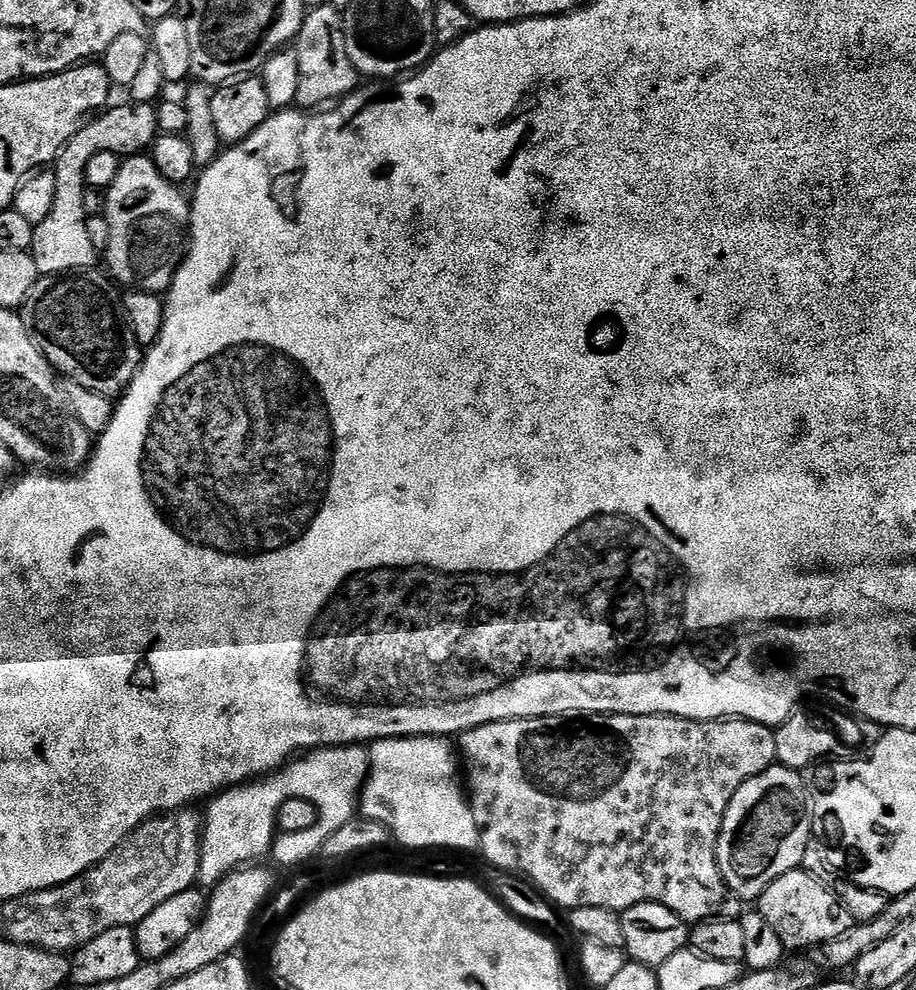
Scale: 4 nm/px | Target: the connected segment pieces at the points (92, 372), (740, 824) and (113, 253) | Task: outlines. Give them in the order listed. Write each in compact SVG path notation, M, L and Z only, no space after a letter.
M89 270L70 272L63 276L41 276L36 282L36 292L44 292L44 297L36 304L36 317L30 320L30 331L42 354L65 381L86 386L86 390L94 390L109 398L116 398L128 389L138 374L142 349L134 338L132 327L124 319L122 300L118 292L116 296L117 285L101 272Z
M773 766L762 774L747 780L734 794L730 806L726 810L726 818L722 822L722 830L718 838L718 866L722 870L722 878L730 886L730 890L741 901L759 901L760 895L778 878L787 872L795 872L803 865L806 846L812 839L812 805L810 803L810 787L800 776L796 768Z
M151 155L129 156L121 163L118 178L106 189L108 201L102 208L110 226L107 271L117 285L138 292L167 293L190 236L190 204L180 192L177 185L158 174Z

